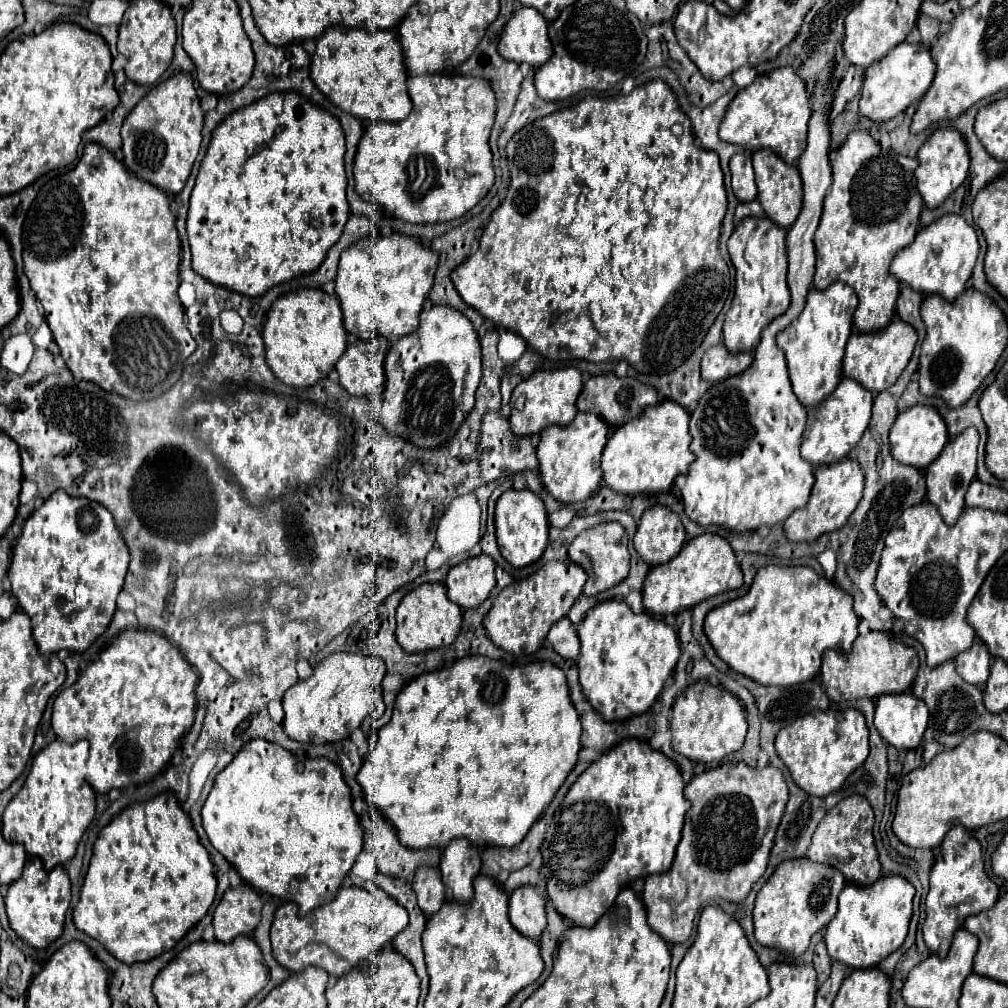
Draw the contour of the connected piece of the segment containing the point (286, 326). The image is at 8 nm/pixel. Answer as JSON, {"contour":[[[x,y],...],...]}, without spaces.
{"contour":[[[298,289],[278,297],[262,327],[266,361],[274,377],[292,387],[312,387],[324,379],[346,351],[346,329],[342,325],[340,303],[322,289]]]}

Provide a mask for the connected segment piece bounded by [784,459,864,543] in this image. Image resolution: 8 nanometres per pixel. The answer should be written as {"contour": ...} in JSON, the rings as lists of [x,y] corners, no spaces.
{"contour":[[[842,459],[834,465],[822,465],[816,469],[814,477],[816,477],[816,483],[812,487],[808,505],[804,509],[792,511],[792,515],[784,521],[784,535],[792,543],[802,543],[802,541],[812,543],[820,535],[840,529],[848,521],[848,517],[852,515],[852,511],[856,509],[856,505],[862,497],[864,473],[862,473],[858,461],[854,461],[854,459]]]}

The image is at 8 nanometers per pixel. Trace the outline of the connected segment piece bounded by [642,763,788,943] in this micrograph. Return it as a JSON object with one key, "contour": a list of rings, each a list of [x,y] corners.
{"contour":[[[724,763],[716,769],[704,771],[696,775],[686,787],[684,787],[684,797],[692,803],[690,811],[686,813],[686,823],[682,831],[682,841],[676,851],[674,865],[668,873],[662,875],[648,875],[646,885],[644,885],[644,907],[648,913],[650,925],[668,941],[668,943],[684,943],[692,935],[694,927],[694,911],[690,909],[688,915],[684,917],[674,917],[678,913],[678,905],[686,909],[688,903],[684,901],[696,901],[696,897],[702,899],[726,899],[732,903],[740,903],[748,897],[752,885],[764,875],[768,861],[770,861],[770,851],[774,845],[774,833],[778,829],[778,821],[786,809],[788,803],[788,785],[778,769],[772,765],[758,769],[758,767],[748,767],[746,763]]]}

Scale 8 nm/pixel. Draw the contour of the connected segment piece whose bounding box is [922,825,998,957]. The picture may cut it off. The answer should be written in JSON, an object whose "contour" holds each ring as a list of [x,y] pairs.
{"contour":[[[952,827],[936,855],[936,863],[930,871],[930,891],[926,895],[926,921],[922,927],[926,947],[936,955],[946,955],[954,931],[964,925],[968,915],[976,915],[980,911],[992,909],[998,899],[998,885],[984,871],[984,857],[980,851],[980,843],[976,837],[964,827]]]}

